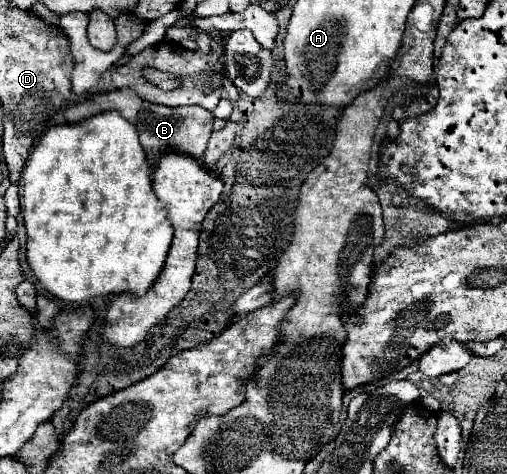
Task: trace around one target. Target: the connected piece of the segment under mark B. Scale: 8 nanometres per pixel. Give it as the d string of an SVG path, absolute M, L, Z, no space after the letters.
M114 89L108 93L98 93L96 99L90 97L84 103L76 103L64 111L68 123L78 123L82 119L90 119L94 115L106 113L106 111L118 111L126 121L130 121L138 133L140 133L140 143L144 151L148 153L148 161L152 167L156 167L158 159L166 151L190 155L192 159L200 159L206 151L206 143L212 133L212 121L214 115L202 107L164 107L164 105L154 105L136 95L132 89Z

